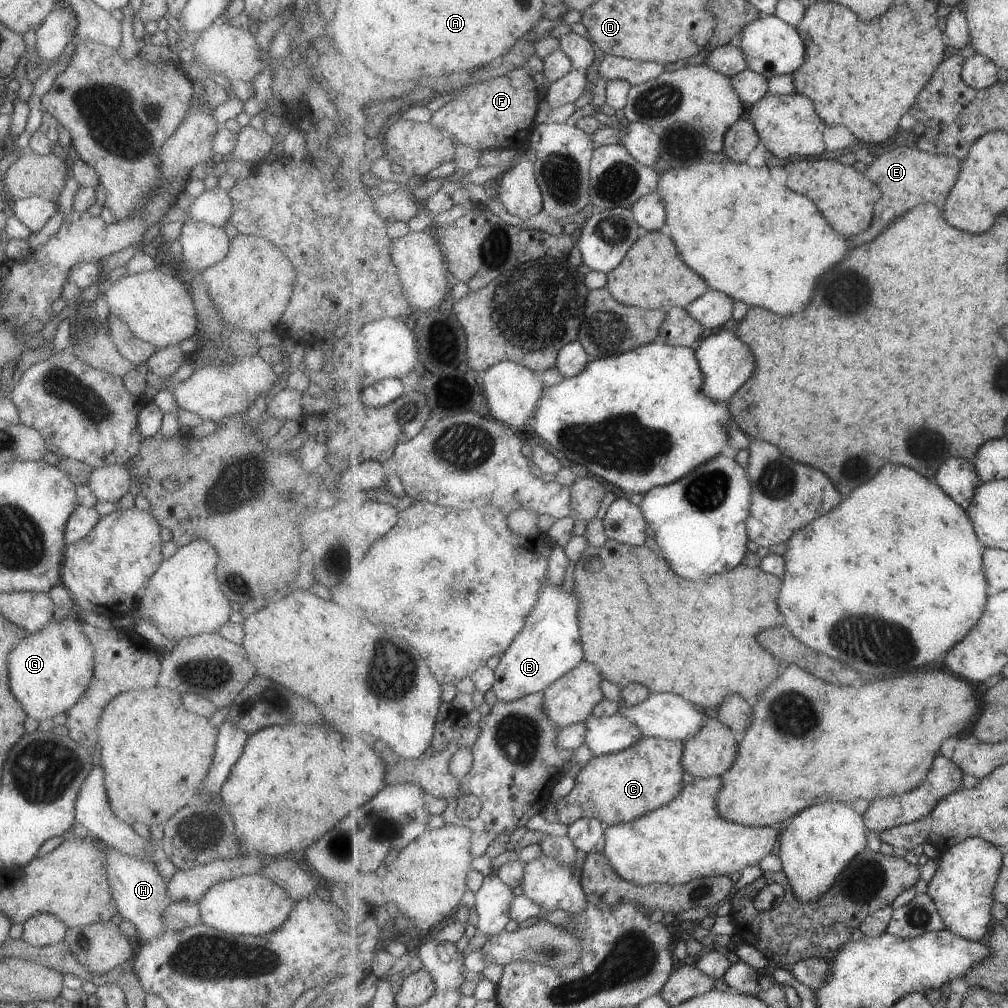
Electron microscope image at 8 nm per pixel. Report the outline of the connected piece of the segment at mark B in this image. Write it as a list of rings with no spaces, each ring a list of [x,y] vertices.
[[[548,582],[524,631],[517,636],[508,652],[501,656],[501,662],[494,670],[496,682],[492,690],[498,701],[512,702],[529,694],[544,692],[584,660],[577,606],[579,598],[575,590],[567,593],[561,585],[552,586]]]

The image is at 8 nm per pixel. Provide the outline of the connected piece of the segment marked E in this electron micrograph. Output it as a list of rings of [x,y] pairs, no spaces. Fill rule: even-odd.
[[[899,146],[891,152],[885,152],[868,166],[866,176],[880,186],[882,196],[876,204],[873,218],[873,228],[861,234],[861,242],[875,240],[891,222],[893,218],[903,216],[905,212],[917,207],[919,204],[930,203],[943,208],[951,195],[952,189],[960,178],[963,161],[948,155],[932,154],[921,151],[917,146]]]

